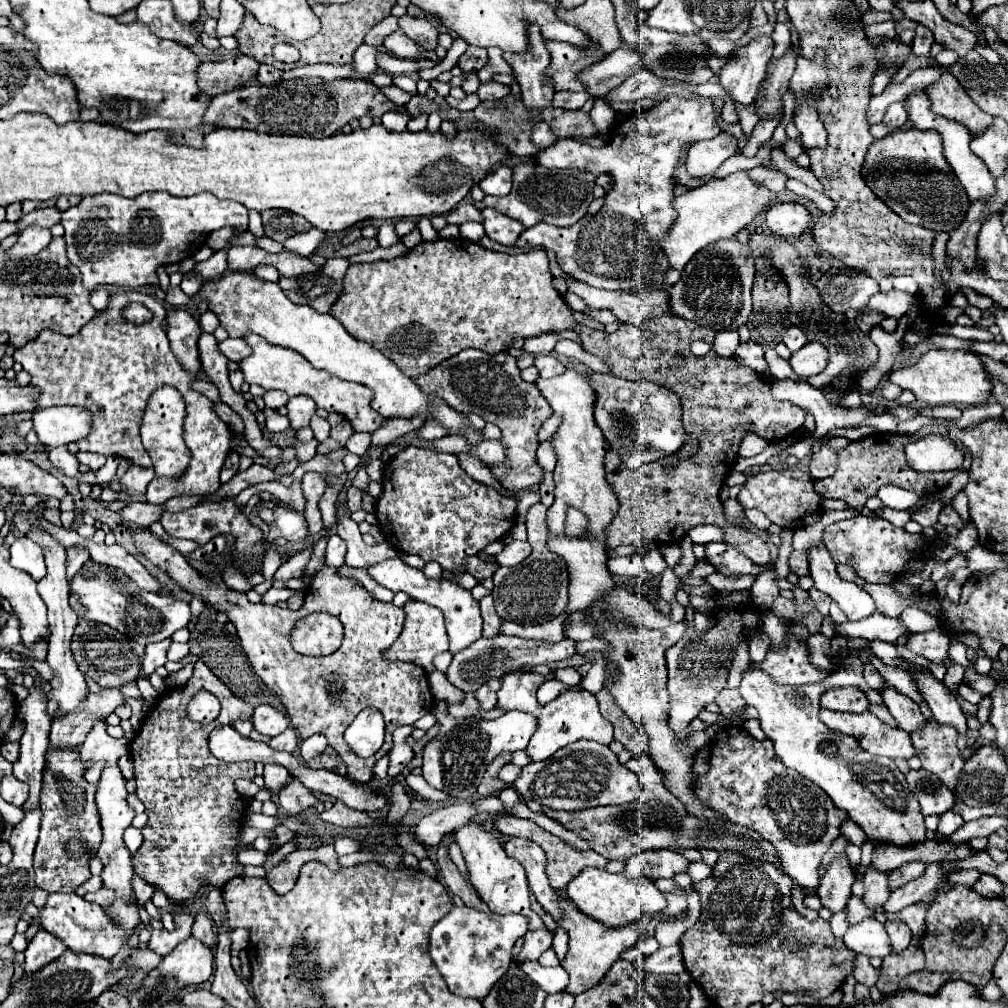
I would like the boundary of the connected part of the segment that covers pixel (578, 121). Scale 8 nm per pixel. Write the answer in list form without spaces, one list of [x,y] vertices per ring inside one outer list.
[[[549,107],[549,109],[541,111],[541,115],[545,115],[545,123],[549,123],[551,131],[559,137],[595,137],[595,135],[599,135],[589,113],[585,113],[585,111],[557,109],[557,113],[555,113],[555,109]]]

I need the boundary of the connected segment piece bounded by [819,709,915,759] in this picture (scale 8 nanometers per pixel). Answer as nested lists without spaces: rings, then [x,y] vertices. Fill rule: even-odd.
[[[821,709],[819,715],[821,715],[821,721],[829,725],[833,731],[853,735],[855,739],[859,739],[859,745],[873,755],[885,755],[891,759],[897,759],[897,757],[911,759],[915,755],[909,733],[901,731],[899,727],[885,725],[873,713],[845,715],[839,711]]]

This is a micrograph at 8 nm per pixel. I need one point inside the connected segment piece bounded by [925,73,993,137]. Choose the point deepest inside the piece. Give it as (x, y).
(948, 98)

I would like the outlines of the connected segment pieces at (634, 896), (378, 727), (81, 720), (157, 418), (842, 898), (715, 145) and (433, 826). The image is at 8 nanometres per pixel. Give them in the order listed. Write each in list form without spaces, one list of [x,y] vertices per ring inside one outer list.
[[[595,867],[583,869],[573,881],[569,881],[567,895],[575,903],[575,907],[579,907],[581,913],[601,921],[603,927],[625,927],[629,923],[635,923],[643,913],[655,915],[667,907],[665,895],[653,885],[653,881],[645,877],[633,881],[621,873],[613,875]]]
[[[369,707],[361,711],[351,723],[351,727],[345,731],[345,741],[361,757],[374,755],[383,745],[384,737],[383,716],[377,709]]]
[[[121,687],[101,689],[99,693],[89,693],[73,715],[65,715],[65,719],[53,719],[51,741],[49,747],[61,749],[77,749],[83,745],[87,733],[95,725],[95,721],[107,719],[115,707],[127,703],[127,697],[121,693]]]
[[[159,387],[153,397],[149,399],[149,407],[143,416],[140,427],[140,436],[143,439],[143,447],[149,453],[157,477],[171,477],[177,479],[185,473],[185,467],[189,467],[189,451],[183,443],[183,423],[185,418],[185,402],[181,399],[179,391],[173,387]]]
[[[847,855],[835,857],[827,873],[821,877],[817,895],[825,907],[829,907],[833,913],[841,911],[847,905],[847,899],[851,897],[851,885],[855,881],[855,871],[849,865]]]
[[[719,133],[709,141],[697,141],[687,155],[687,171],[691,177],[703,177],[719,169],[719,165],[737,153],[737,139],[729,133]]]
[[[463,801],[445,809],[437,809],[431,815],[419,819],[419,823],[411,827],[411,831],[423,845],[439,845],[441,837],[447,831],[455,831],[457,827],[469,823],[469,819],[475,815],[477,815],[477,807],[473,803]]]

